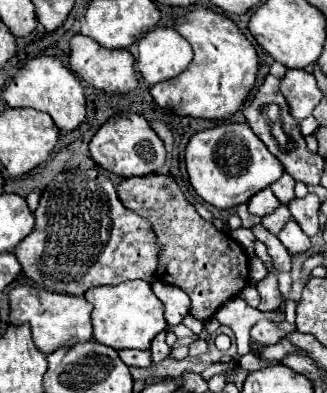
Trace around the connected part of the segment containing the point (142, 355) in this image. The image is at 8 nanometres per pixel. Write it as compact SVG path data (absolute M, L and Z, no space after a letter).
M118 350L120 360L126 366L150 366L150 350Z

